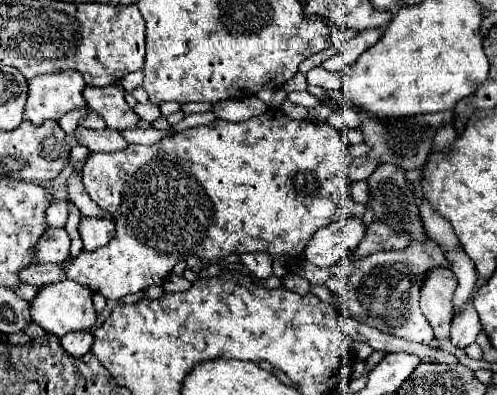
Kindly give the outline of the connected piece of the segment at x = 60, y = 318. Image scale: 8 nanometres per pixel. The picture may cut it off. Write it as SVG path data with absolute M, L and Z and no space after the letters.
M59 281L59 283L49 283L39 289L35 299L29 303L31 305L31 321L35 321L39 327L45 329L45 333L53 333L57 337L63 337L69 331L87 331L95 325L97 313L93 309L91 301L91 291L75 281Z

